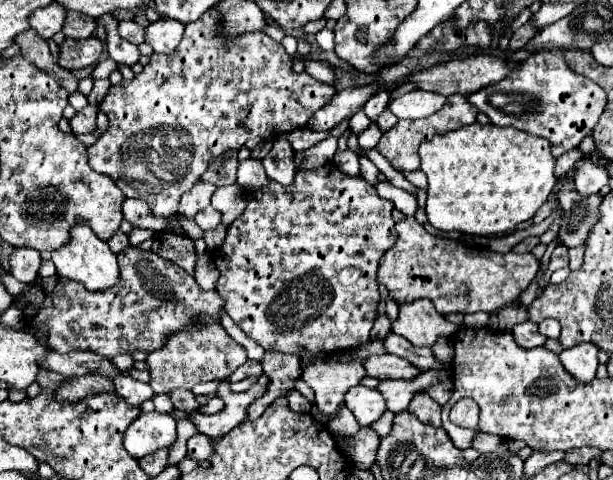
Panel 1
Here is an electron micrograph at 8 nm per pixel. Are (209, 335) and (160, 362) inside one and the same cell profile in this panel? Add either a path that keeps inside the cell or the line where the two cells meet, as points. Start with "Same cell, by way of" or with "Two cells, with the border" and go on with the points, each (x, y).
Same cell, by way of (193, 348), (184, 356), (159, 359)

